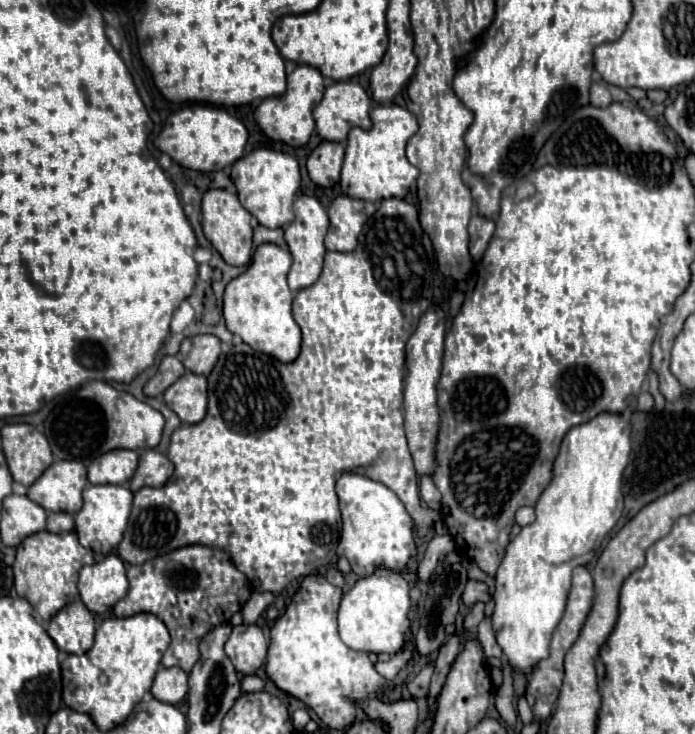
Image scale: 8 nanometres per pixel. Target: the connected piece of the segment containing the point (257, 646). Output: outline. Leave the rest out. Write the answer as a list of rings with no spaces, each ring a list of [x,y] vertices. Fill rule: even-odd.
[[[234,626],[228,642],[226,642],[226,656],[232,660],[238,674],[256,674],[256,670],[266,660],[266,638],[260,626]]]

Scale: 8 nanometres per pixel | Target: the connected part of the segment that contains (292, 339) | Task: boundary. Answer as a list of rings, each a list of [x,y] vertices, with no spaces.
[[[260,244],[246,272],[228,282],[224,290],[224,320],[232,334],[238,334],[248,346],[280,362],[292,362],[300,354],[302,334],[292,318],[292,292],[286,276],[292,266],[288,250],[276,244]]]

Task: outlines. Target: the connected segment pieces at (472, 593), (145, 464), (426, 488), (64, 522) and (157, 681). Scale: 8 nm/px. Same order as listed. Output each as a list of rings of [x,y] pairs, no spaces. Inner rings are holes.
[[[470,580],[468,586],[466,586],[466,590],[464,590],[464,594],[462,594],[462,602],[464,602],[464,606],[466,606],[466,608],[472,608],[474,602],[478,602],[478,600],[484,598],[486,590],[488,590],[488,588],[486,588],[484,582]]]
[[[144,450],[140,454],[138,470],[132,478],[132,490],[136,490],[136,484],[142,486],[162,486],[174,472],[174,464],[156,450]]]
[[[424,474],[418,484],[420,484],[420,498],[422,498],[430,508],[440,510],[440,492],[436,490],[432,478],[430,478],[428,474]]]
[[[48,512],[48,532],[72,532],[74,530],[74,516],[66,512]]]
[[[162,666],[154,678],[150,692],[160,702],[176,704],[188,692],[188,674],[180,668],[164,668]]]

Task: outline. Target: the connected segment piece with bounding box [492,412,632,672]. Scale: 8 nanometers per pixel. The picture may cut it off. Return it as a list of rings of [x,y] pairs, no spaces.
[[[600,412],[592,420],[578,424],[568,430],[562,440],[560,454],[556,456],[552,468],[552,482],[540,494],[534,512],[536,520],[520,530],[520,534],[508,544],[506,556],[496,572],[496,592],[494,592],[494,614],[492,626],[496,640],[504,650],[504,656],[516,670],[530,672],[532,666],[548,656],[550,636],[560,622],[566,606],[566,596],[570,590],[570,574],[576,566],[586,566],[600,550],[608,532],[616,526],[624,510],[622,496],[622,476],[628,466],[632,450],[632,424],[614,412]]]

